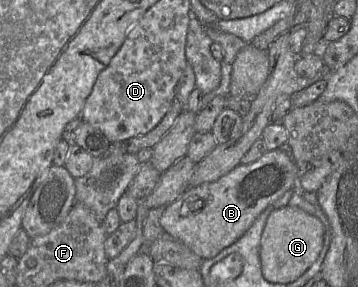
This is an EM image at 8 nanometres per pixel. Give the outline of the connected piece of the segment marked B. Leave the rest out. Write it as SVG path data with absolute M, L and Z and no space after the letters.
M280 148L266 151L258 160L238 165L214 182L187 188L175 201L164 207L159 223L164 233L185 244L203 260L209 259L239 239L258 215L286 191L292 189L297 181L298 170L289 153Z

